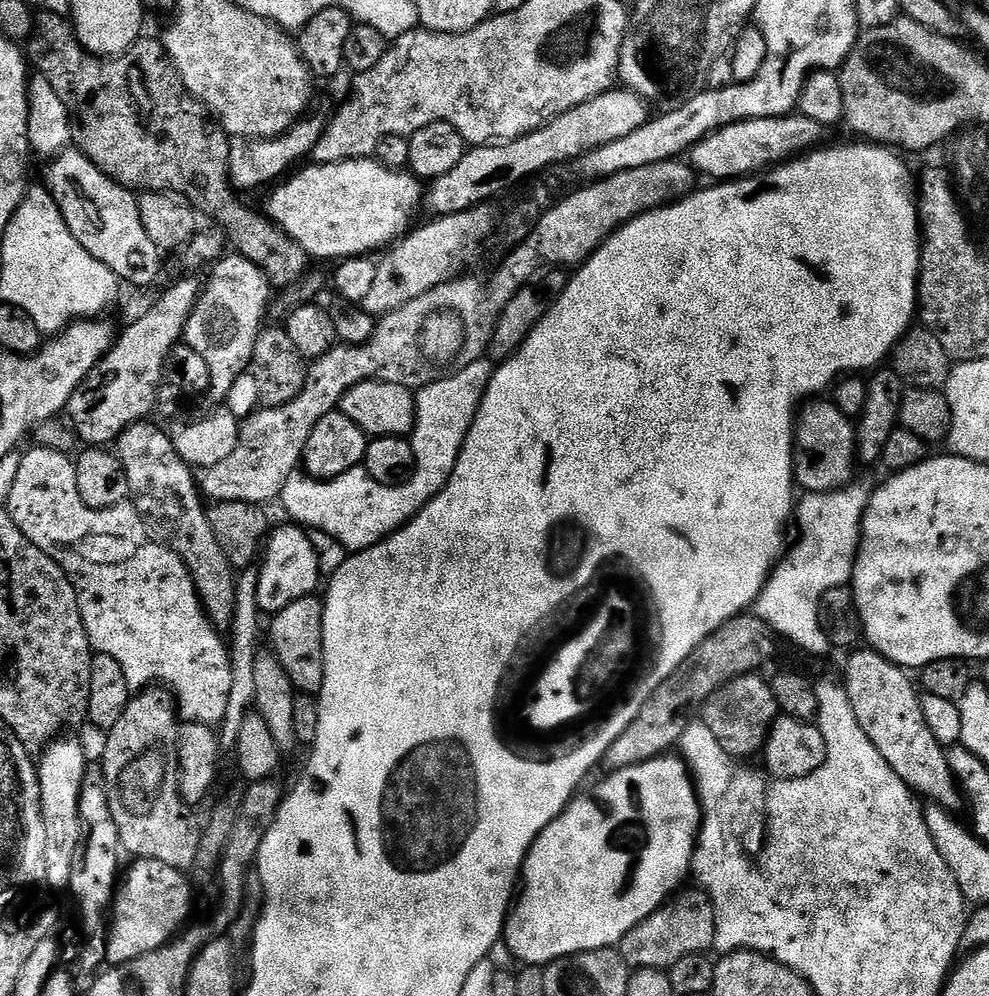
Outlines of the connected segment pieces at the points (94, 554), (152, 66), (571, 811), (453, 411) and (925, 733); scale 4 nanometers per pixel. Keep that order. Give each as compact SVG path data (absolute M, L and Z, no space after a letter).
M32 446L29 452L25 451L22 455L21 466L18 468L6 507L8 513L12 515L12 521L18 526L18 530L22 530L22 534L26 534L26 538L30 538L30 542L34 542L34 546L38 546L38 550L42 550L47 556L54 558L54 562L58 562L58 566L67 574L68 581L76 587L76 598L80 602L80 616L84 620L93 649L101 656L114 658L122 666L122 672L126 674L126 682L130 687L133 690L143 690L159 682L175 696L181 721L198 722L211 728L223 724L230 706L230 686L232 685L232 658L229 645L226 643L225 637L224 640L220 637L223 635L218 631L216 625L208 621L208 615L204 613L204 608L200 605L200 595L196 592L194 582L188 573L188 567L184 565L182 558L178 558L178 554L171 552L165 544L161 544L153 537L152 533L148 531L148 525L138 514L135 504L125 502L113 508L86 506L86 502L82 502L82 494L78 494L75 463L63 452Z
M42 12L36 16L36 25L32 31L30 41L30 60L35 71L54 86L54 94L66 102L68 113L74 121L75 147L102 174L109 176L124 188L137 194L145 192L170 192L183 194L188 203L197 213L213 216L219 227L226 233L226 240L234 247L235 255L246 258L262 270L268 283L276 290L291 290L308 275L310 271L310 257L284 228L279 228L267 215L247 208L239 200L237 189L232 187L230 178L230 137L203 104L196 101L186 90L182 78L177 74L159 39L147 40L141 38L129 52L122 56L101 58L88 52L78 42L76 31L72 28L71 19Z
M665 754L654 758L650 762L642 762L638 766L623 768L617 772L605 775L605 780L593 790L592 796L580 794L564 809L562 815L554 818L546 830L538 834L528 852L528 858L522 869L522 891L511 909L502 933L503 943L521 961L524 966L547 966L553 960L560 960L564 956L573 956L579 952L589 952L595 948L611 948L619 945L620 939L638 922L642 922L650 914L654 914L681 887L684 879L689 879L692 861L698 852L698 837L702 823L700 811L700 797L696 794L696 786L690 775L690 769L683 759L676 754Z
M491 359L470 362L470 366L460 369L453 376L442 378L415 393L416 425L411 430L410 439L416 459L416 469L410 482L402 486L382 486L382 482L374 482L374 478L370 478L370 474L363 466L333 480L315 480L307 472L297 470L293 476L286 478L286 486L278 497L279 503L284 503L287 519L297 526L307 526L312 532L325 532L330 534L330 538L338 538L338 542L342 542L342 546L350 554L372 548L394 534L403 524L413 520L448 485L448 479L454 474L454 466L466 442L466 434L478 414L478 406L486 394L493 371L494 364Z
M853 651L849 655L853 656L849 658L848 665L844 668L844 677L842 677L844 689L850 698L850 706L854 706L854 714L858 717L858 726L862 726L862 730L866 730L866 738L870 738L870 742L874 742L878 754L882 754L882 758L886 758L886 762L890 762L894 774L898 774L898 778L905 780L917 797L949 810L961 807L962 793L956 783L956 775L948 765L945 745L940 744L938 738L934 738L934 734L930 734L930 726L926 726L926 718L922 718L921 693L918 691L913 677L911 680L908 677L911 675L905 669L901 668L899 664L895 664L893 660L888 660L881 652L860 651Z

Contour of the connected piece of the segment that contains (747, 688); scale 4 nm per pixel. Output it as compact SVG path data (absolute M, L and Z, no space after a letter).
M763 675L740 676L732 680L725 688L720 689L716 695L708 699L702 709L702 722L710 726L710 734L722 742L722 750L731 756L748 758L763 753L764 745L768 739L768 730L778 719L778 709L775 696L772 693L771 683L763 680Z

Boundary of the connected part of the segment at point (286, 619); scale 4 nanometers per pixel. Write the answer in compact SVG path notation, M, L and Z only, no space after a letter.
M313 594L290 602L290 606L271 617L272 629L266 636L272 639L271 651L289 675L297 693L319 694L324 681L324 601Z

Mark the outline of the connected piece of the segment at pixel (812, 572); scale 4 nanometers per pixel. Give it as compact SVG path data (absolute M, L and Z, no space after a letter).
M858 480L833 492L801 495L794 512L795 523L800 523L800 537L773 568L754 605L754 615L762 618L773 634L785 636L794 647L816 658L829 655L824 651L826 634L820 625L822 594L851 581L871 492L872 486Z

